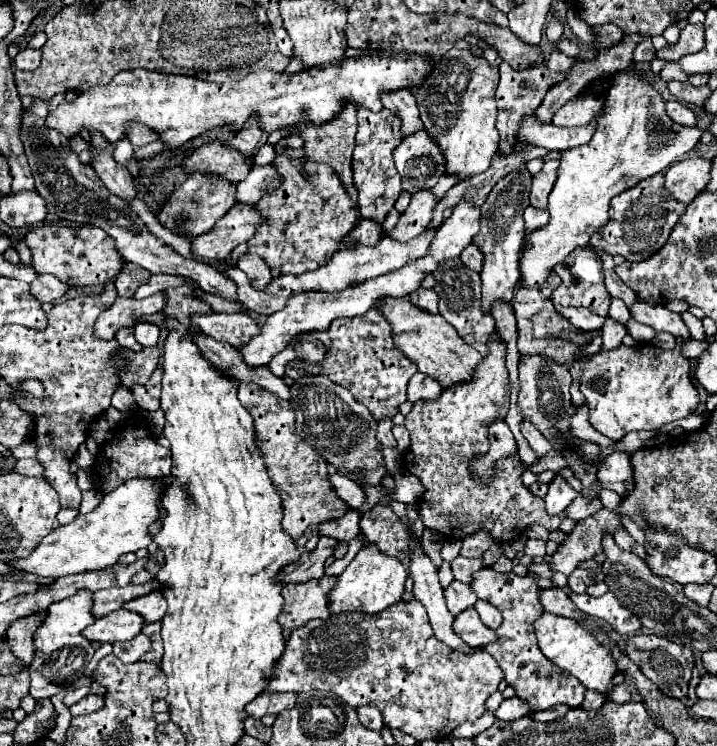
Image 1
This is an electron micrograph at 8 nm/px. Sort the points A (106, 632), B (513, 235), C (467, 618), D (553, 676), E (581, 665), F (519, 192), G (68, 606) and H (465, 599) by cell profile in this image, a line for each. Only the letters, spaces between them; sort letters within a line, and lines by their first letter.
A
B F
C
D
E
G
H

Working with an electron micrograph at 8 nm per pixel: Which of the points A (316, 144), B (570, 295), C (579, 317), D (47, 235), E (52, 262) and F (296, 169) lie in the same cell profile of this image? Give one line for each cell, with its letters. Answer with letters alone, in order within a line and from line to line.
A
B
C
D E
F

